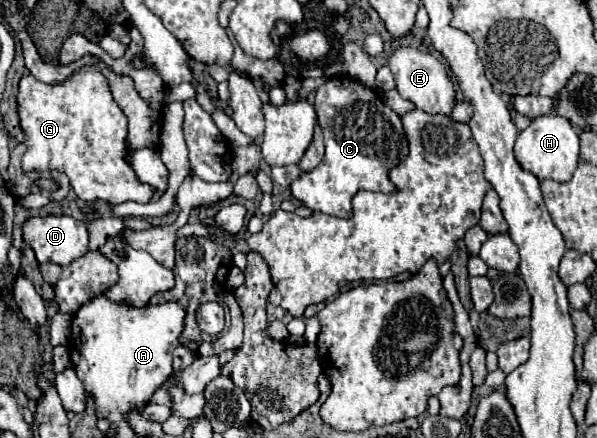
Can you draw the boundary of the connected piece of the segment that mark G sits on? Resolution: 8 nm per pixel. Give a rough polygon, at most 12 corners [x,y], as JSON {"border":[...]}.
{"border":[[96,65],[26,73],[24,173],[58,169],[86,203],[148,203],[128,121]]}

